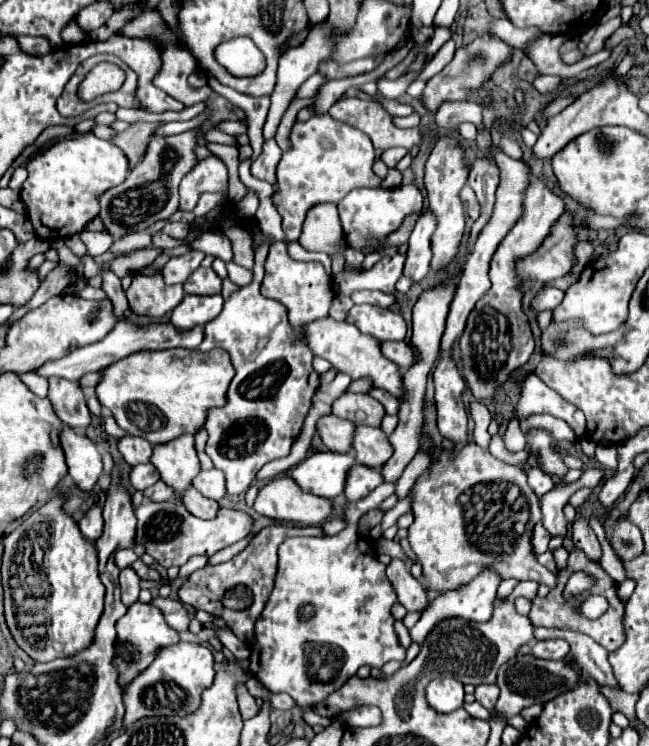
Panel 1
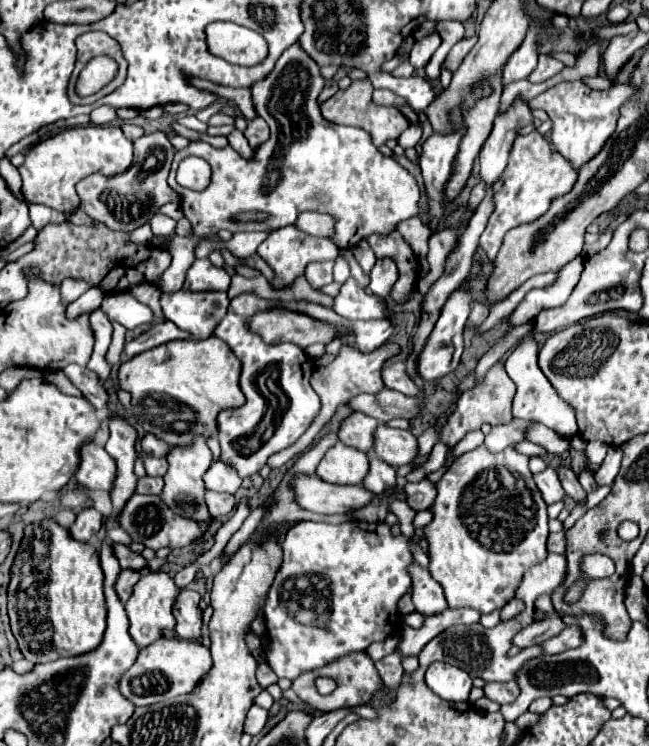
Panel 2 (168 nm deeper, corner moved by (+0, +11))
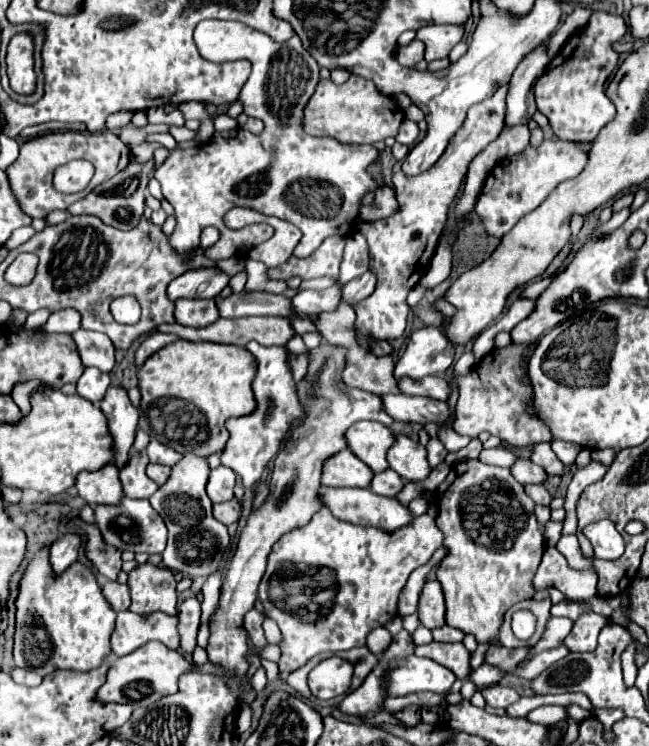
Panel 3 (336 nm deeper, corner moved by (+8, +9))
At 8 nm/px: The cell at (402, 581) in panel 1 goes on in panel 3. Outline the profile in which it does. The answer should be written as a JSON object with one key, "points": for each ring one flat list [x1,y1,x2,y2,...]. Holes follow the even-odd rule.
{"points":[[428,580,422,596,420,596,420,604,418,604,418,618,420,622,434,630,434,628,442,628,446,624,446,606,444,606,444,594,442,594,442,586,438,580]]}

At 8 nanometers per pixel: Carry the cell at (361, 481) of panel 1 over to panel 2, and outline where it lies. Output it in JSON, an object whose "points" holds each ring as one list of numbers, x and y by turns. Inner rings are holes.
{"points":[[376,456,370,458,370,472,366,474,366,480,362,480,362,488,380,494,382,490,390,488,396,484,396,468,378,460]]}

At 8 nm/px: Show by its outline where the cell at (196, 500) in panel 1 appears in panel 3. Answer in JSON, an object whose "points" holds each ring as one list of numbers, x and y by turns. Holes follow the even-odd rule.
{"points":[[236,498,230,500,230,502,214,504,214,518,220,520,222,524,226,524,226,526,238,522,240,516,242,516,242,504]]}

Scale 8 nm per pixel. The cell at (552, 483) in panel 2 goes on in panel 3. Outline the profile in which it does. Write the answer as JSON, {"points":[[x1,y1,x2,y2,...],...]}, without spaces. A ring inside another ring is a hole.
{"points":[[516,458,516,462,510,466,510,470,512,470,514,478,522,484,530,484,530,482,540,484,546,480,546,472,542,470,542,466,534,464,528,458]]}

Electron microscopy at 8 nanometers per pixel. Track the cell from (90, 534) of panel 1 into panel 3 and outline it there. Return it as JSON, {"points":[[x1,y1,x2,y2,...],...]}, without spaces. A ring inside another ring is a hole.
{"points":[[66,534,66,536,58,538,50,546,52,570,62,574,68,566,72,566,76,562,76,556,78,556,78,546,80,546,80,536,76,536,76,534]]}

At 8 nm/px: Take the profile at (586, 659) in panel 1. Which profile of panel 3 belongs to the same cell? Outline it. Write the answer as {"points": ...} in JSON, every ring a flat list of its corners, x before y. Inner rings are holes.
{"points":[[490,646,484,654,484,662,500,668,504,674,510,674,518,666,518,662,522,662,526,652,528,652,528,648,510,650,510,648,504,648,504,646]]}

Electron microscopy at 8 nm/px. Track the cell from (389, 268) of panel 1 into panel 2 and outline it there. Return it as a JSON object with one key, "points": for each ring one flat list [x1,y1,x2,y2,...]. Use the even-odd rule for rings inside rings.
{"points":[[380,258,376,260,372,272,370,272,370,288,374,294,386,298,390,294,390,288,394,286,394,280,398,278,398,268,394,260]]}

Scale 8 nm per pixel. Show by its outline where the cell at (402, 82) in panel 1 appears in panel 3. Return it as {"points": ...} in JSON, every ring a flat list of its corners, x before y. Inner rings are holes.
{"points":[[412,40,412,42,406,44,406,46,398,46,396,60,398,60,402,66,414,68,422,58,424,58,424,44,422,44,422,42]]}

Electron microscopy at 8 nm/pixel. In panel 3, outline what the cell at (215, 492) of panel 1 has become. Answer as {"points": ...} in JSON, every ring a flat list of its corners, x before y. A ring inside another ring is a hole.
{"points":[[220,466,220,468,212,470,212,472,210,472,208,486,206,486,210,500,212,500,214,504,232,500,232,498,234,498,234,492,232,492,234,480,236,480,236,474,234,474,230,468,226,468,226,466]]}

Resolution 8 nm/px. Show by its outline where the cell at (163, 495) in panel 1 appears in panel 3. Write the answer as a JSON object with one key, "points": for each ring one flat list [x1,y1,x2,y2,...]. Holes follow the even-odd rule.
{"points":[[130,450,128,464,120,468,120,480,124,486,124,494,128,498,150,498,158,490,158,484,146,476,148,462,150,460,144,454,144,450,142,452]]}

